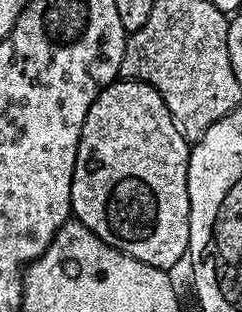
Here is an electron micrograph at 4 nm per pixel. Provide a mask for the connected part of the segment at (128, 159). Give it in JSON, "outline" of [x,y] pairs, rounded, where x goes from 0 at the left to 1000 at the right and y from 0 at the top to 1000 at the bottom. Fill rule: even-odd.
{"outline":[[[488,250],[467,266],[413,295],[376,327],[376,353],[360,353],[360,378],[343,391],[343,417],[326,442],[318,471],[318,503],[310,506],[310,545],[293,571],[293,679],[318,708],[376,750],[405,756],[442,788],[483,795],[500,808],[521,808],[541,827],[574,840],[607,840],[645,859],[715,865],[731,843],[769,830],[781,804],[781,625],[773,622],[773,545],[781,542],[781,490],[789,484],[785,452],[740,429],[740,417],[715,388],[715,369],[690,353],[661,301],[620,276],[570,256],[521,256]]]}

